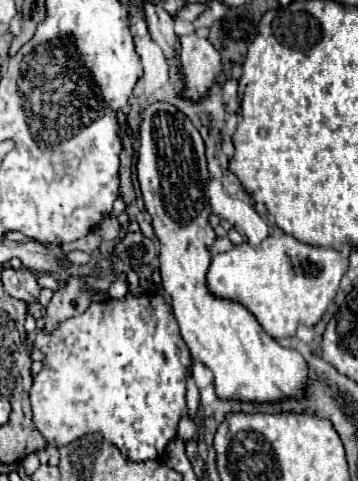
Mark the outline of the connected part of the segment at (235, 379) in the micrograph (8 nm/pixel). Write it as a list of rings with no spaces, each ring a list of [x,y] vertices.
[[[153,102],[141,112],[141,134],[139,134],[139,156],[137,156],[137,178],[145,200],[145,210],[151,216],[155,236],[159,240],[159,272],[165,292],[171,296],[173,314],[181,328],[181,336],[193,356],[193,360],[205,364],[215,374],[215,390],[219,398],[239,398],[247,402],[275,402],[281,398],[299,396],[307,380],[307,364],[297,350],[279,346],[255,320],[255,316],[239,302],[217,298],[207,288],[207,270],[211,262],[211,246],[217,238],[209,224],[209,170],[205,158],[205,144],[199,130],[187,122],[187,118],[171,104]]]

